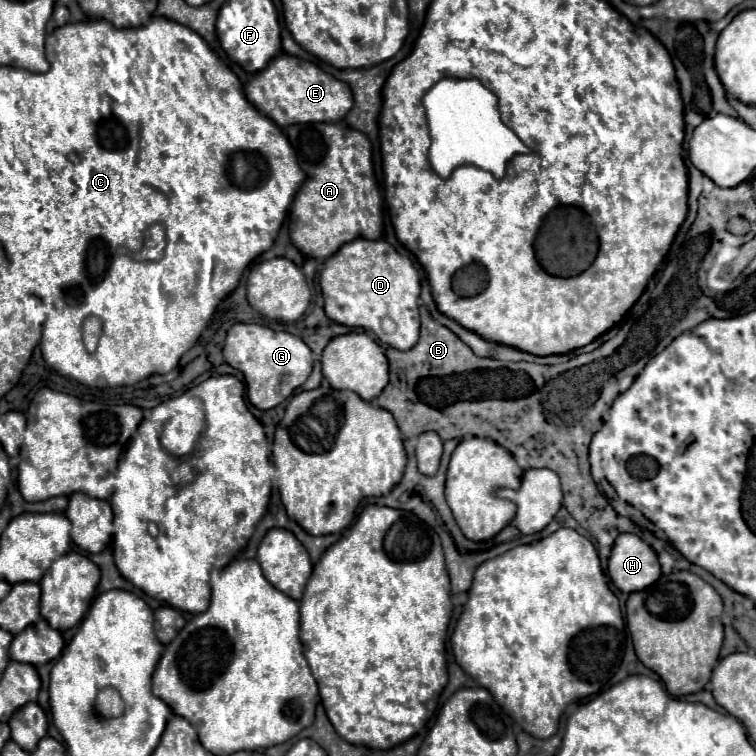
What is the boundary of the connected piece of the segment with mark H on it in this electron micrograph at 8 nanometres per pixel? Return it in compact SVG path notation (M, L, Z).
M620 533L608 559L608 573L620 591L632 593L660 577L660 563L654 549L638 535Z

